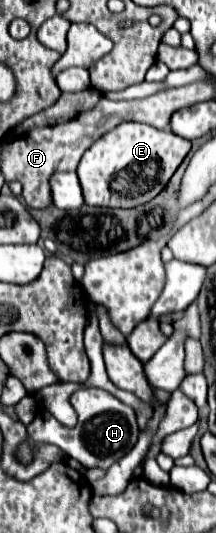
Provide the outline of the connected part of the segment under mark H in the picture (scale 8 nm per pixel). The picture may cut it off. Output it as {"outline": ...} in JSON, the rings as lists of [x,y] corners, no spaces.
{"outline":[[[78,389],[70,395],[70,403],[78,413],[78,425],[68,429],[60,425],[52,413],[48,413],[44,407],[36,409],[34,421],[28,425],[28,437],[30,441],[18,449],[18,457],[22,461],[30,461],[32,449],[36,443],[50,443],[64,451],[64,455],[76,459],[86,469],[98,467],[108,469],[114,461],[124,457],[138,441],[138,425],[136,425],[136,413],[132,407],[124,405],[120,399],[116,399],[112,393],[104,389]]]}

